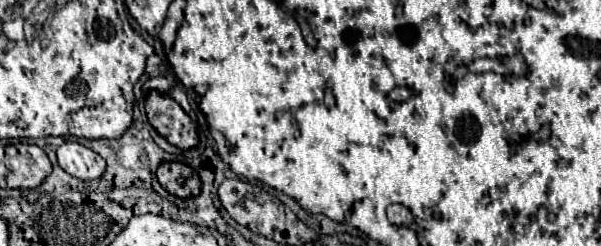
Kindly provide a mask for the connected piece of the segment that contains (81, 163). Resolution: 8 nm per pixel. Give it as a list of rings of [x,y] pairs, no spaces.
[[[67,140],[57,148],[57,162],[67,174],[79,180],[95,180],[105,172],[103,158],[75,140]]]

